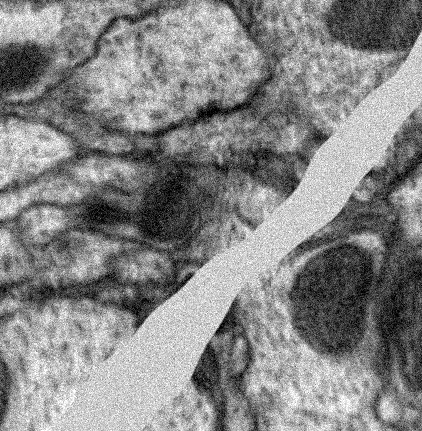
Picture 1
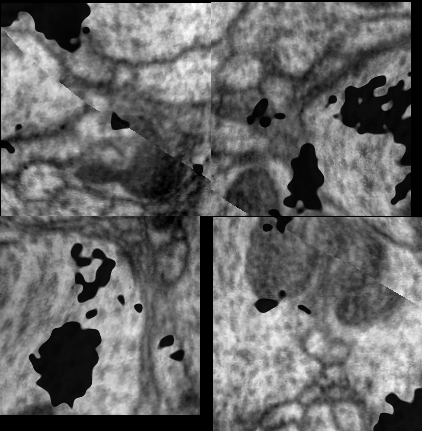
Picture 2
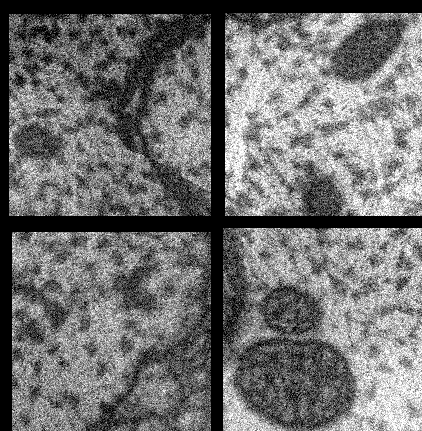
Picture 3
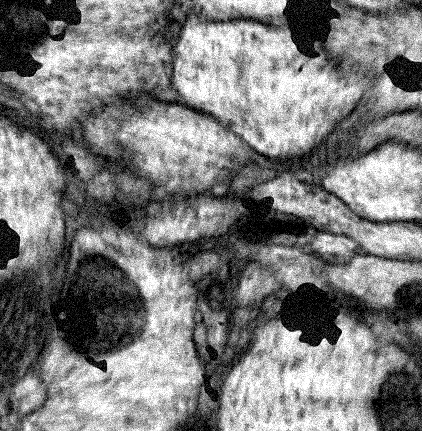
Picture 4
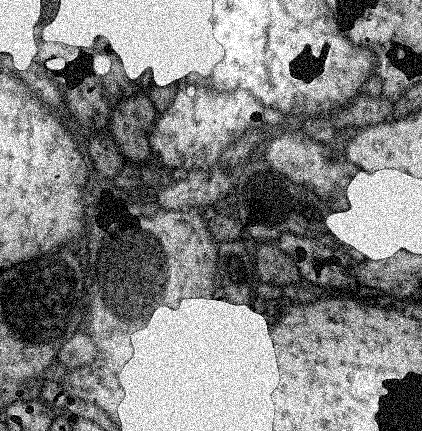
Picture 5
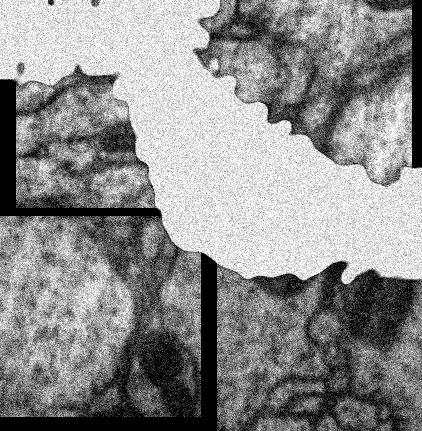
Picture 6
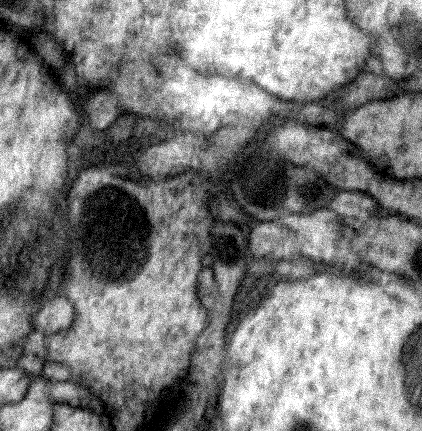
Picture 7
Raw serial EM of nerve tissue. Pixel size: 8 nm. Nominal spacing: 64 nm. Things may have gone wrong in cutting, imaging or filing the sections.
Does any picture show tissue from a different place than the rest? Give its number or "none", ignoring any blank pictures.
3

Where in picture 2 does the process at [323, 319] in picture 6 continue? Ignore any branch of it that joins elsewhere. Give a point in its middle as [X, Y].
[316, 345]

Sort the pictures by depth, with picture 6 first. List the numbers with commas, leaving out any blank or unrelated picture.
6, 4, 5, 7, 1, 2

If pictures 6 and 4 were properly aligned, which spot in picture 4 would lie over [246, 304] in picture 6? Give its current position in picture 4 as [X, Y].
[137, 365]

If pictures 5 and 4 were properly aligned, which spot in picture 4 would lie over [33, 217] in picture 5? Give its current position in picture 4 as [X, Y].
[12, 219]

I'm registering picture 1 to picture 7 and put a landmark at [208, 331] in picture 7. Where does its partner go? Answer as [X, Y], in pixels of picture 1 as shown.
[239, 395]

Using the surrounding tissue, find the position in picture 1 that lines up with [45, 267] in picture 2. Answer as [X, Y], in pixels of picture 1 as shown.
[53, 337]

